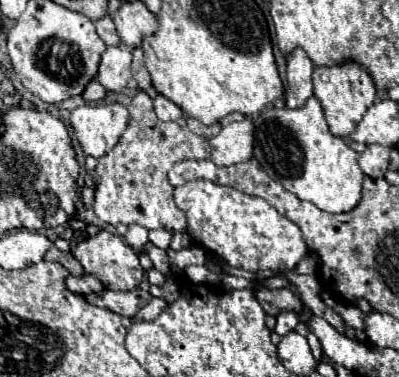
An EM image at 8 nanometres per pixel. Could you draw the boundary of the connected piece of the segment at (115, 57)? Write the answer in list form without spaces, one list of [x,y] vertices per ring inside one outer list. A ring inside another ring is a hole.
[[[108,47],[106,53],[102,55],[96,81],[102,83],[108,91],[120,93],[126,87],[128,79],[132,77],[130,63],[132,63],[132,51],[120,47]]]

